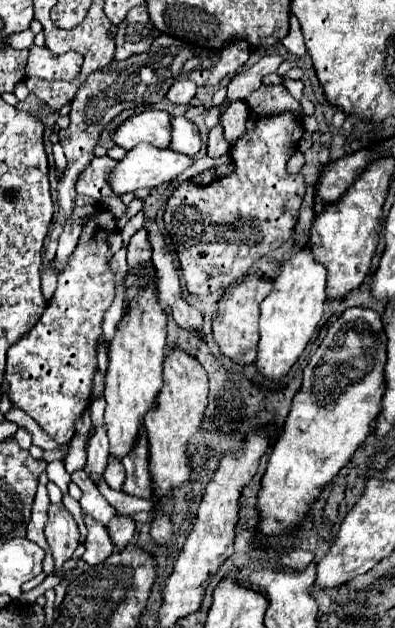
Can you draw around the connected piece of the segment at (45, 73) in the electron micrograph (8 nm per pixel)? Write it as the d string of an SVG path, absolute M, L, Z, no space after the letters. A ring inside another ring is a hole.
M33 45L29 49L27 61L27 77L41 77L41 79L75 79L79 75L83 57L75 51L55 55L47 51L47 47Z

